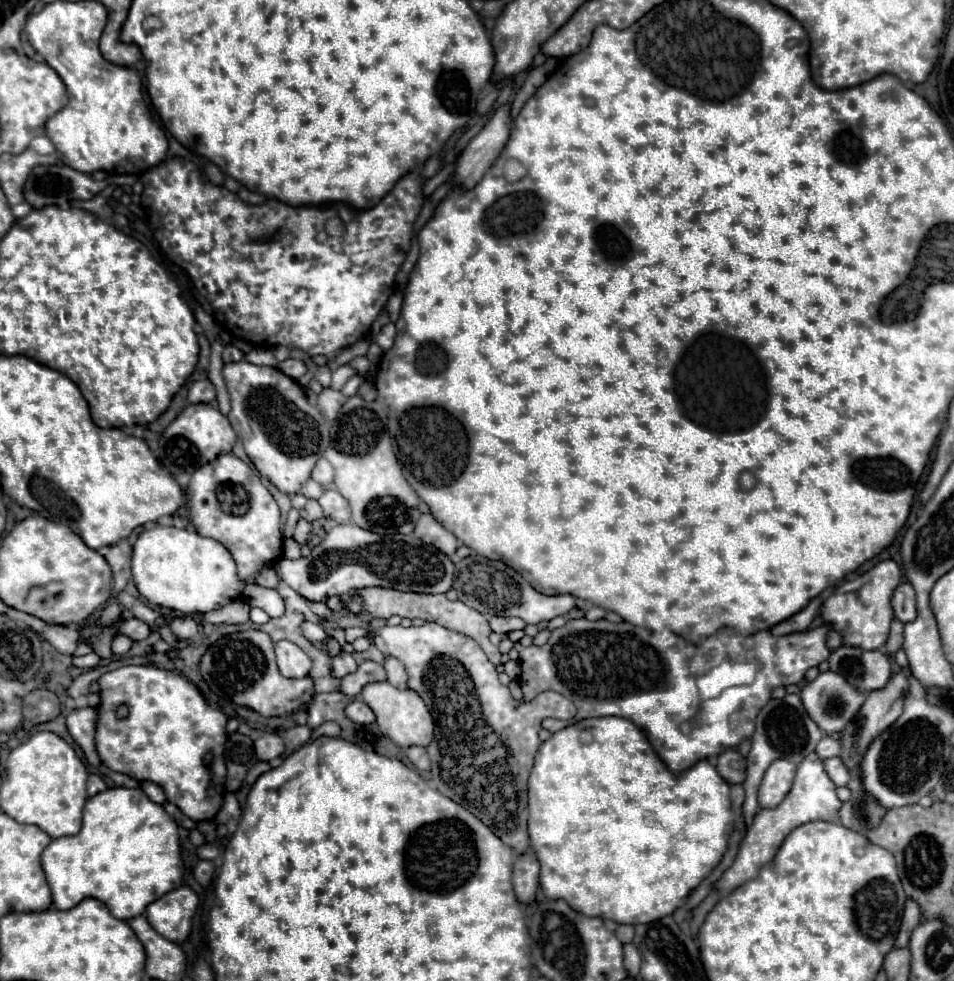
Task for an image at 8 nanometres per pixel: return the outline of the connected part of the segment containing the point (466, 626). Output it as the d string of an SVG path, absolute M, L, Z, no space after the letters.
M363 588L363 590L351 592L351 594L361 594L365 610L375 618L387 620L393 614L399 614L401 618L421 618L421 620L427 620L427 622L437 622L437 624L441 624L441 626L445 626L453 632L465 634L465 636L477 640L483 648L491 646L489 644L491 628L489 628L487 618L481 612L463 604L461 600L455 600L455 602L447 600L445 594L415 594L415 592L399 592L399 590L391 590L391 588Z

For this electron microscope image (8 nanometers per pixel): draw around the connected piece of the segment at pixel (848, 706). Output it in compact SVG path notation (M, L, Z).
M821 672L815 680L807 682L801 688L801 700L805 710L809 712L809 718L825 732L825 734L833 734L833 732L841 732L849 720L853 720L853 716L859 712L861 704L865 702L865 692L857 692L857 688L853 688L841 674L837 672Z

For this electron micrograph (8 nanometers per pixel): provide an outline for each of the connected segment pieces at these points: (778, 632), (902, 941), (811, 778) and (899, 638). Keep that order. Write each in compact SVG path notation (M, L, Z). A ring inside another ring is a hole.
M821 596L813 598L801 612L797 612L795 616L791 616L789 620L783 620L781 624L775 624L771 628L771 632L775 636L785 636L785 634L791 634L791 632L803 632L803 630L807 630L811 626L811 622L815 620L815 616L819 614L821 604L823 604Z
M907 898L905 914L903 914L901 928L899 928L899 934L897 934L897 940L895 940L895 946L897 946L897 948L901 948L901 946L907 946L907 944L909 944L909 936L911 936L913 928L919 924L919 920L921 920L921 912L919 912L917 902Z
M811 752L799 766L797 766L797 776L795 776L795 782L793 782L793 788L791 792L785 796L785 800L777 806L777 808L771 808L771 810L761 810L751 828L747 830L741 846L739 846L739 854L733 862L733 866L729 870L723 872L721 880L715 884L717 890L735 890L737 886L753 880L753 876L757 876L759 868L765 866L767 862L773 860L775 852L779 850L779 846L783 844L785 836L805 824L805 822L813 822L813 820L825 820L825 822L837 822L839 820L839 808L841 808L841 800L837 798L835 794L835 784L833 780L829 780L825 768L823 768L823 760Z
M899 620L891 622L891 632L889 632L889 638L887 638L885 646L883 646L885 654L895 654L901 648L901 644L903 644L903 626L905 624L901 624Z

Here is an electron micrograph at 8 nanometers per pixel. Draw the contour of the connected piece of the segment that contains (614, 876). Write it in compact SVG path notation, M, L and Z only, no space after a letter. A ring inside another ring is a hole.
M609 716L609 718L587 718L577 724L571 724L559 732L555 732L547 742L543 742L537 750L535 764L531 768L529 776L529 838L531 838L531 848L537 852L541 872L539 872L539 882L541 890L547 898L551 900L565 900L573 910L585 914L585 916L599 916L607 918L619 924L647 924L659 918L665 918L673 914L679 906L685 904L683 898L689 896L691 890L695 890L711 872L713 868L721 862L725 850L727 850L727 840L733 832L735 824L735 810L731 808L731 798L729 798L729 784L723 780L711 760L699 760L693 768L675 774L665 764L661 758L653 752L649 740L645 734L625 718Z

